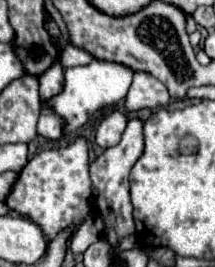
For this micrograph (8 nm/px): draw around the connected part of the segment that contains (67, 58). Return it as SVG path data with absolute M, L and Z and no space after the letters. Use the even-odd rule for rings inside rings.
M68 43L66 49L62 51L60 63L62 63L62 67L78 67L78 65L88 65L92 59L94 57L88 51L84 51L84 49L74 47L72 43Z

